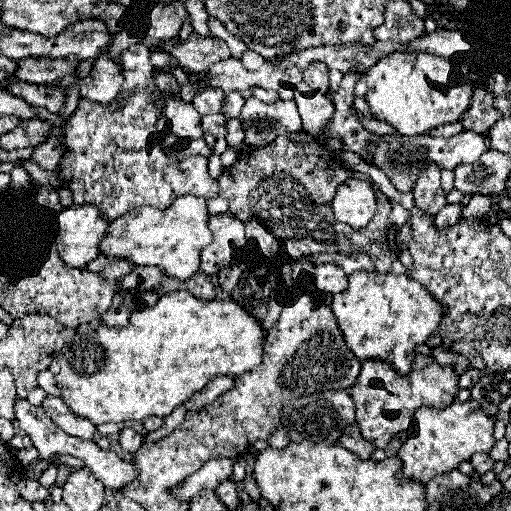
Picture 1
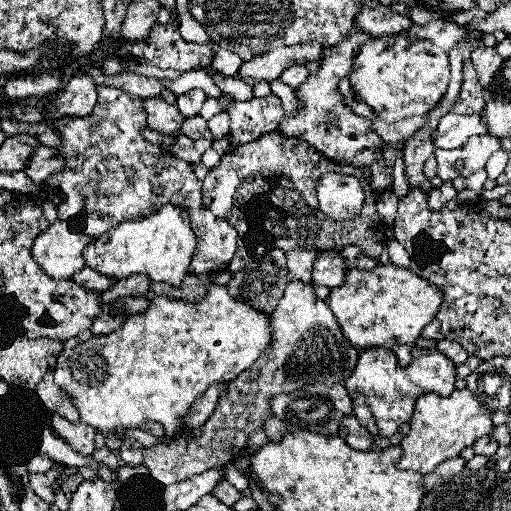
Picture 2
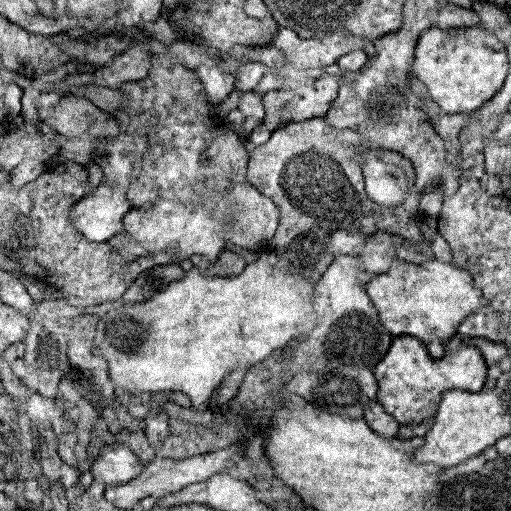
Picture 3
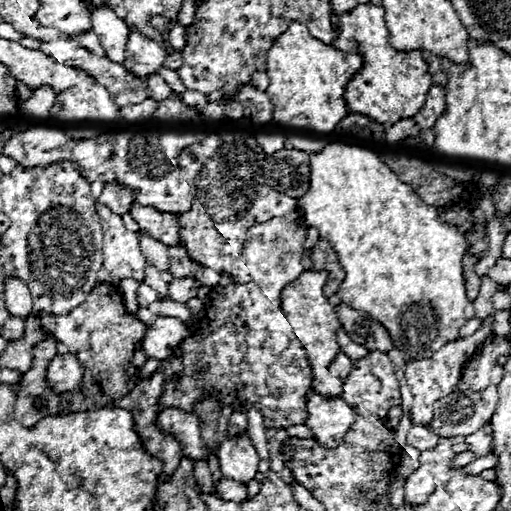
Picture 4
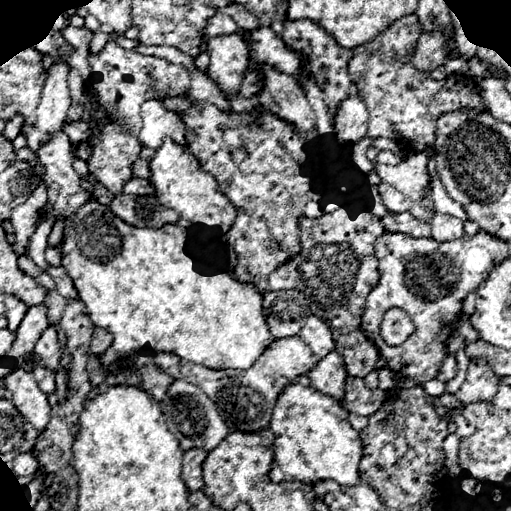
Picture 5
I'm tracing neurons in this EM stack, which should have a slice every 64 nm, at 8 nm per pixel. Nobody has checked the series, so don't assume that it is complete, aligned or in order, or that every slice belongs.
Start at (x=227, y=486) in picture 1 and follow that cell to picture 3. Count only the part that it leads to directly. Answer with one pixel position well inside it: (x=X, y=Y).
(x=240, y=469)

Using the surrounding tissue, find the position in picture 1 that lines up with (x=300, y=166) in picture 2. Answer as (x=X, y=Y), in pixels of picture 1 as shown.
(x=316, y=170)

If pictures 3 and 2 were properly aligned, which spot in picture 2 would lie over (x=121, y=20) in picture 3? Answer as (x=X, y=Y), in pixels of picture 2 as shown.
(x=61, y=57)

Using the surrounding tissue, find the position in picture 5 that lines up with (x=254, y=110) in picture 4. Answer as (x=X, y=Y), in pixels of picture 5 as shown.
(x=352, y=393)

